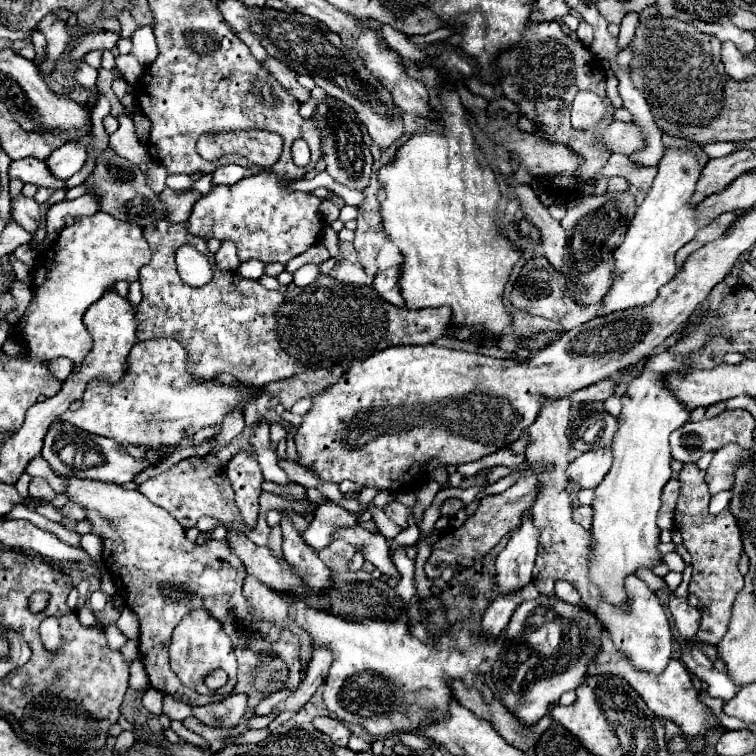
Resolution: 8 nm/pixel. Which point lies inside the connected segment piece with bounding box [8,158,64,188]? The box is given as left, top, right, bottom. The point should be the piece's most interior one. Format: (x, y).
(34, 171)

